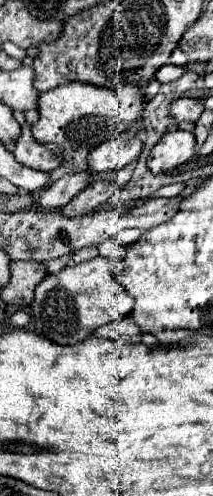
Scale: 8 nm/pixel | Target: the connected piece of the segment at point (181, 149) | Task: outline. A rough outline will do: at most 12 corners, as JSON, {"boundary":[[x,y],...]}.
{"boundary":[[167,132],[151,150],[153,174],[195,154],[191,132]]}

